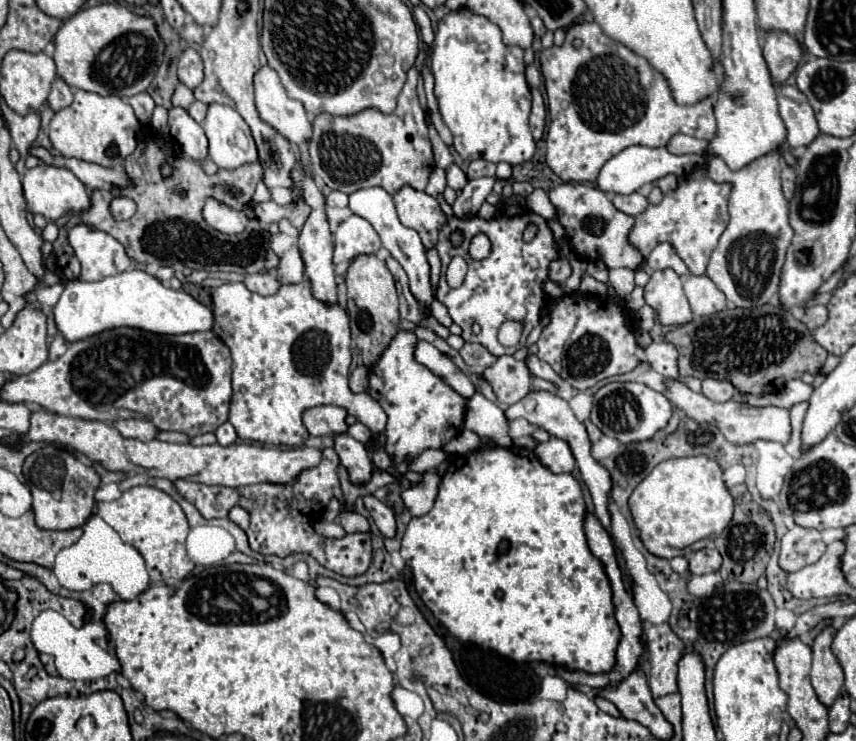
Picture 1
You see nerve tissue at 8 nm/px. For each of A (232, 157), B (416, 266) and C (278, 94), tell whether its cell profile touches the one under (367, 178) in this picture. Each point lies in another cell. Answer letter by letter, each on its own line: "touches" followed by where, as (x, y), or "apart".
A: apart
B: touches (373, 186)
C: touches (311, 129)

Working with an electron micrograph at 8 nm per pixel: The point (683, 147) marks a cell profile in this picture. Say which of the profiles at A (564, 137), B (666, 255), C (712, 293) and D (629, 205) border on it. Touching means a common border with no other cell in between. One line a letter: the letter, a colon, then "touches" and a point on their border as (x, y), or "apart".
A: touches (686, 135)
B: apart
C: apart
D: apart

